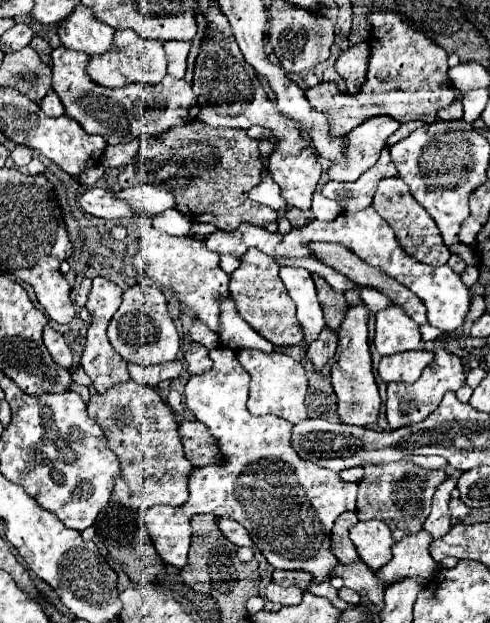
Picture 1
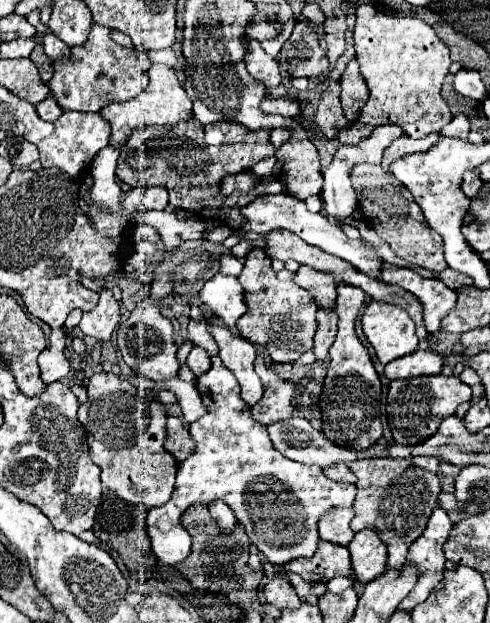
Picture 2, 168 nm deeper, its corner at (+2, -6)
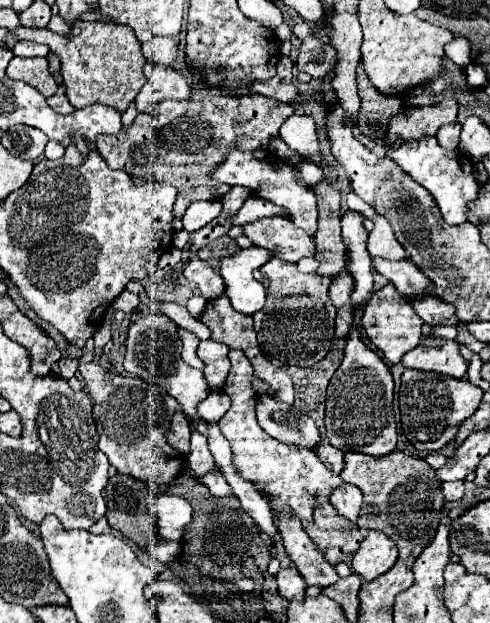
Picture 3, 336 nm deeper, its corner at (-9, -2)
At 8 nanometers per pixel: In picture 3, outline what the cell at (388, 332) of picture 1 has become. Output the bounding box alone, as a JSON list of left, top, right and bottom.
[362,283,424,363]

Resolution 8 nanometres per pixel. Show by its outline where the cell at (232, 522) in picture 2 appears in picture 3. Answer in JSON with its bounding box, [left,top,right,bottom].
[200,469,232,497]

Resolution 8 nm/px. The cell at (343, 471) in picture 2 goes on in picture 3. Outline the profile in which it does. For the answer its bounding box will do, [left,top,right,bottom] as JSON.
[314,439,344,473]

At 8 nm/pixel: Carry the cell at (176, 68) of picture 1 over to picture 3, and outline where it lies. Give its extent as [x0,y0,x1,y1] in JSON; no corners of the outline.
[142,37,178,65]

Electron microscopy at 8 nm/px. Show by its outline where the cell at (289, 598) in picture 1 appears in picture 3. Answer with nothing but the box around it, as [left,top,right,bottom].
[278,567,306,601]

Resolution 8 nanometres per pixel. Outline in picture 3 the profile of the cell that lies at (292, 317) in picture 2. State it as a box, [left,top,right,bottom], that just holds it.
[254,257,336,367]

